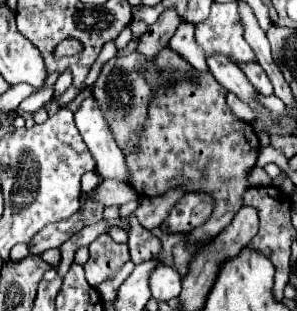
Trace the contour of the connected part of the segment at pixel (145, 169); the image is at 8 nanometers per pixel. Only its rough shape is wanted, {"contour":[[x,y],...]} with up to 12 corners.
{"contour":[[209,71],[149,103],[133,189],[209,191],[177,243],[217,237],[243,205],[259,139]]}

